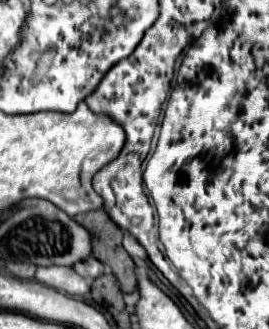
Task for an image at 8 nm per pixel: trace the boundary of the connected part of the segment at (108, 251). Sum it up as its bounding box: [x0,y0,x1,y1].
[74,209,136,293]

